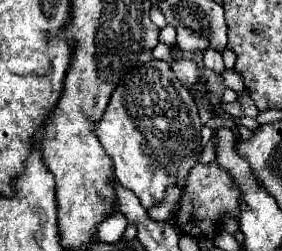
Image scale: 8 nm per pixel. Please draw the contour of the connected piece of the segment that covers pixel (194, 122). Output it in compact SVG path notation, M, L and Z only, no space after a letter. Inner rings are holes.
M151 60L143 66L139 66L139 76L129 78L129 82L121 82L113 98L109 100L105 114L97 126L97 138L111 156L115 164L115 178L121 186L131 190L141 202L143 208L153 208L155 204L163 202L165 192L169 186L175 186L177 182L177 168L179 164L199 146L201 142L201 122L199 112L195 106L195 100L191 100L191 94L179 84L177 76L171 70L169 62L163 60Z

